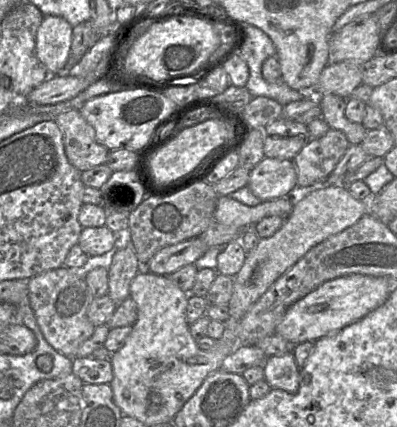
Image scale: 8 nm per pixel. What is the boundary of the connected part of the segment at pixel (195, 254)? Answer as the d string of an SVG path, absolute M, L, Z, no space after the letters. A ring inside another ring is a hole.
M200 237L169 245L154 254L147 264L139 262L139 272L170 275L185 265L194 264L208 249Z

